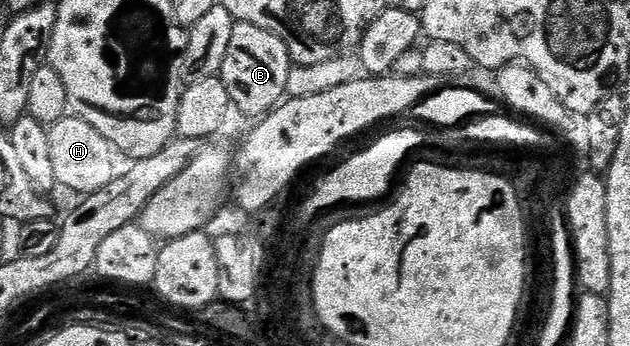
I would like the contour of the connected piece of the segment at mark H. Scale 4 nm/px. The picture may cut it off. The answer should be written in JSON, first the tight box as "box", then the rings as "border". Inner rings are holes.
{"box":[48,116,119,196],"border":[[[66,116],[60,118],[53,126],[48,127],[49,139],[51,140],[51,165],[55,167],[55,180],[57,186],[66,186],[69,190],[74,190],[77,196],[94,194],[99,192],[99,188],[107,188],[111,180],[117,177],[119,165],[119,151],[87,120],[76,116]]]}

